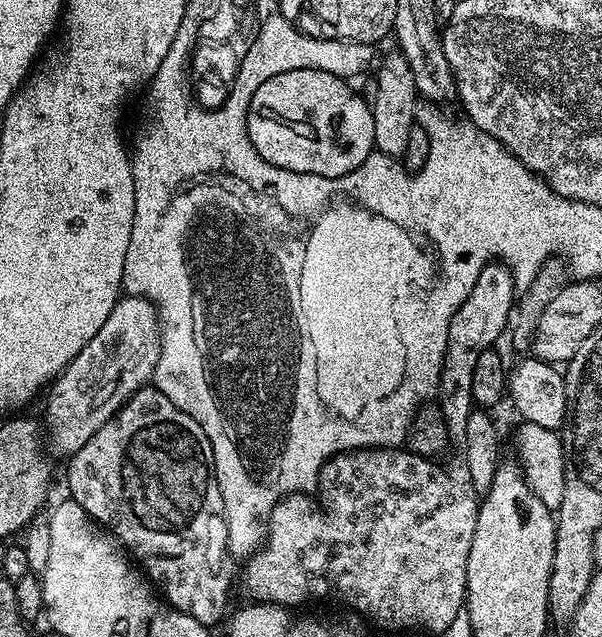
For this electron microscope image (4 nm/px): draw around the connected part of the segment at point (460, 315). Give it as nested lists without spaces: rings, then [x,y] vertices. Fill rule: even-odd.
[[[490,263],[487,267],[483,267],[483,271],[479,271],[479,279],[475,279],[475,287],[471,287],[471,295],[463,299],[459,311],[455,311],[455,315],[451,318],[439,390],[441,413],[445,417],[450,438],[461,439],[465,436],[467,419],[475,409],[471,395],[475,359],[479,359],[483,351],[494,348],[498,344],[497,336],[506,332],[509,316],[513,314],[515,308],[513,296],[517,292],[509,268],[504,263]]]

